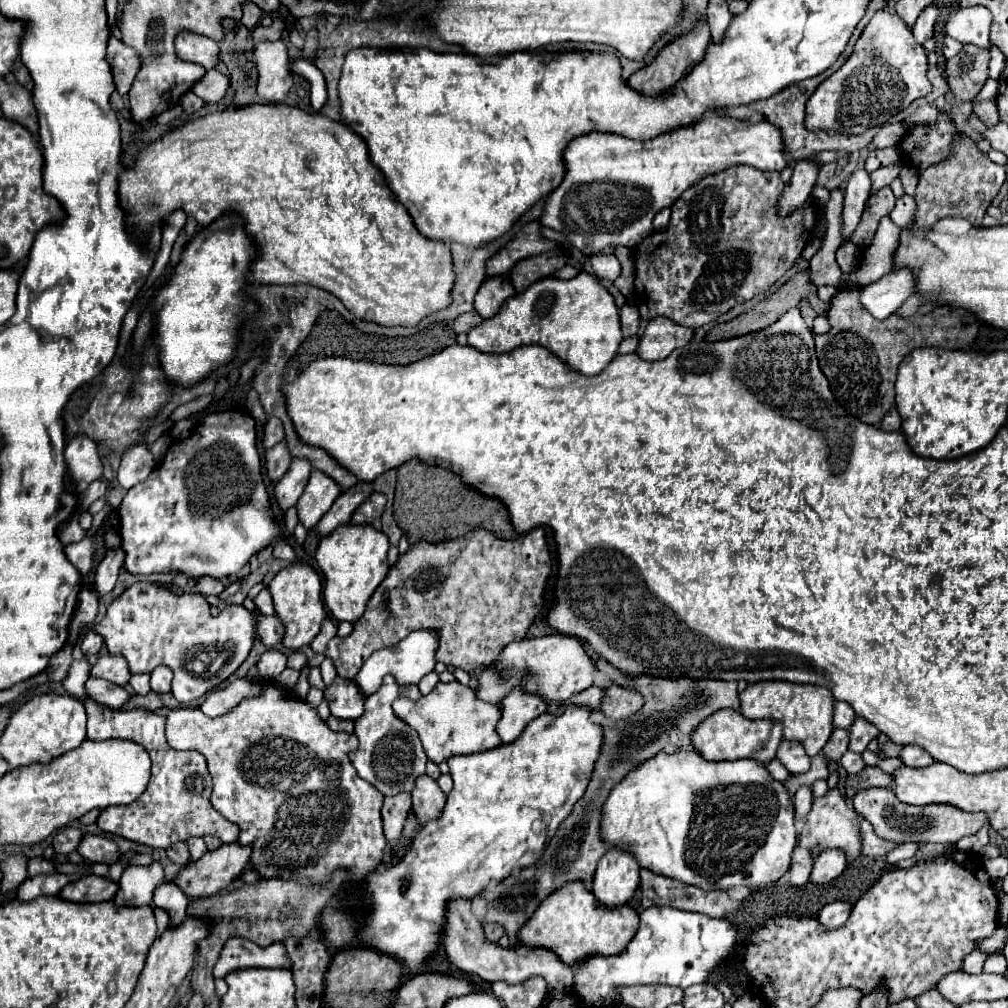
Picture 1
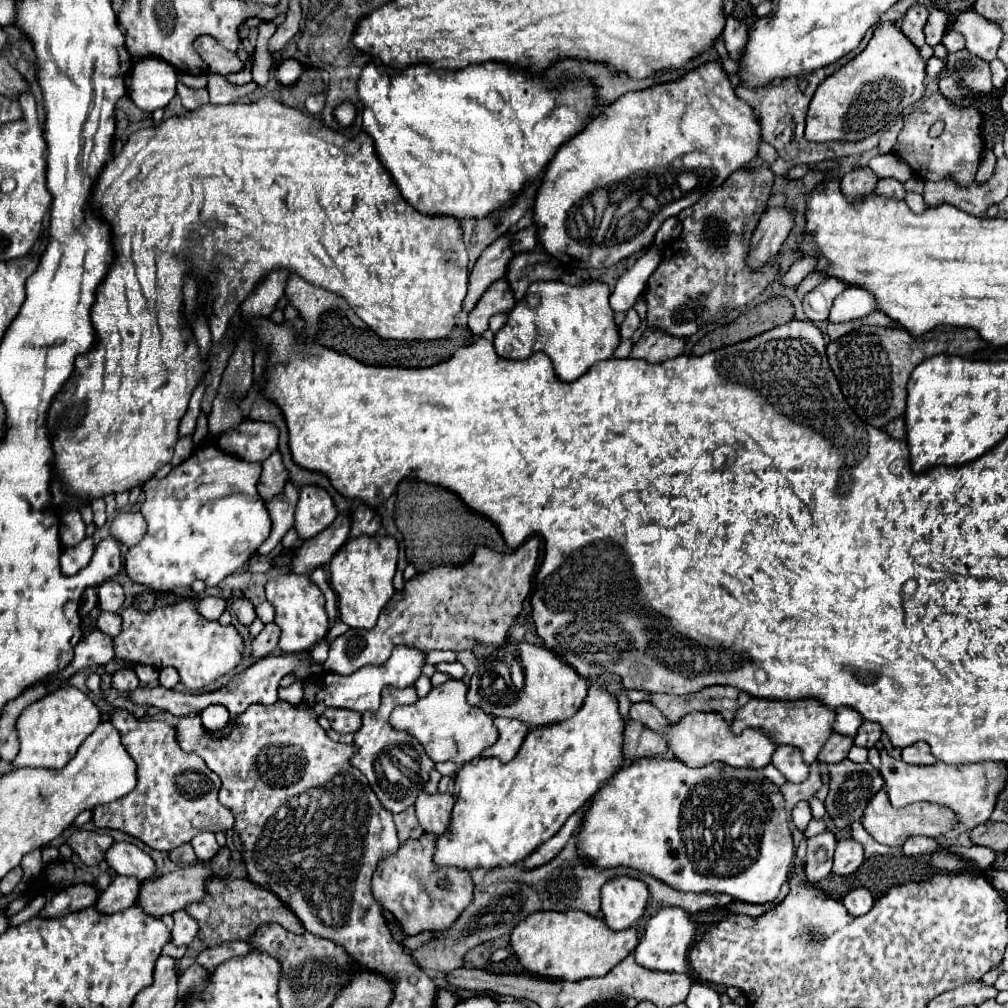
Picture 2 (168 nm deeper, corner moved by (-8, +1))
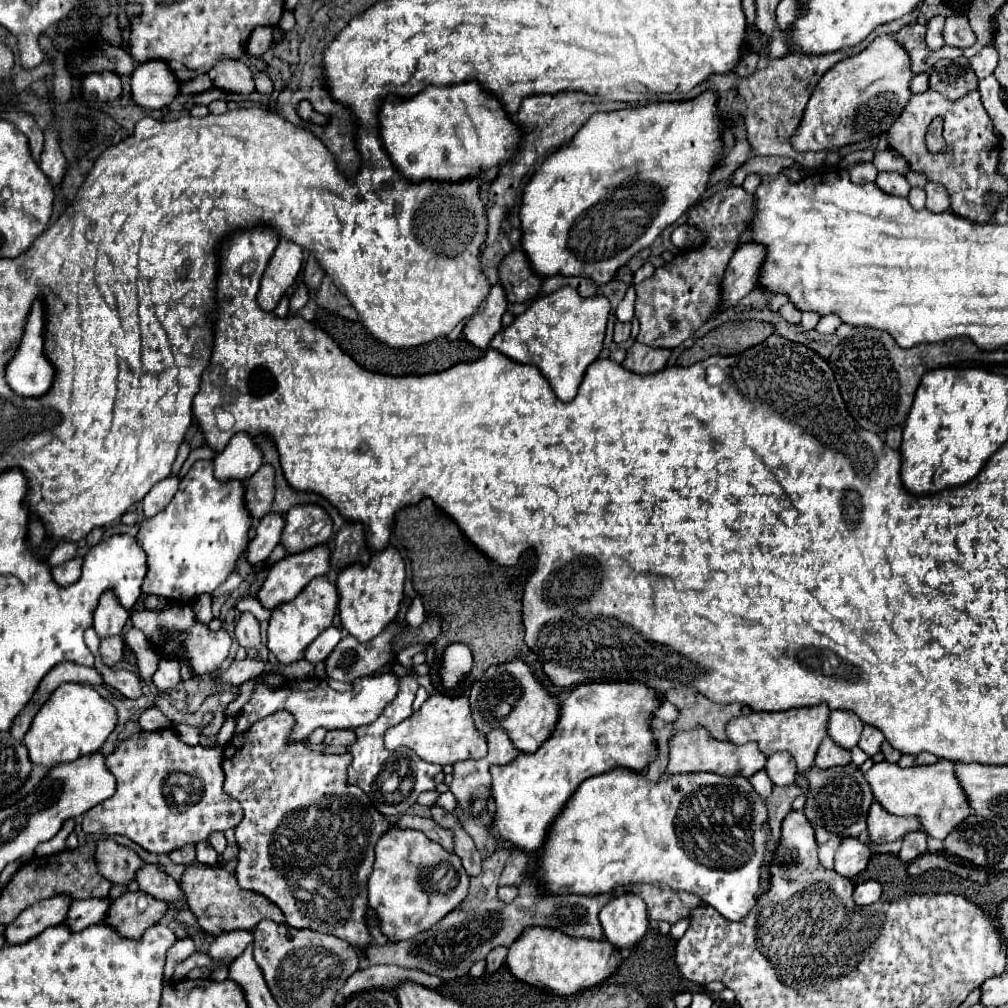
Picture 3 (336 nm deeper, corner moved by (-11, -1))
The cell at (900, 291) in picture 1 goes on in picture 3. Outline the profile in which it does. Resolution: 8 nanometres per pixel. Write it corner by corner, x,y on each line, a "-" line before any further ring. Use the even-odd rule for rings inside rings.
830,313
820,319
820,323
816,325
816,331
818,333
834,333
840,325
842,325
842,319
836,313

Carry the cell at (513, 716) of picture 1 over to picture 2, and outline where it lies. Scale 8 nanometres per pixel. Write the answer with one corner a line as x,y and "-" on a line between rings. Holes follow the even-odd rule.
495,717
493,725
495,725
495,729
499,733
499,739
497,739
497,743
493,747
483,751
479,757
497,757
499,761
507,763
507,761
511,761
517,755
521,743
523,743
523,739
525,739
525,735
529,731
517,719

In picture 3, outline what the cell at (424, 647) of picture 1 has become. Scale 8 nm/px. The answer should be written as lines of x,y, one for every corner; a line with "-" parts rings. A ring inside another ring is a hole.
392,671
358,677
358,681
352,681
350,691
334,691
328,687
326,681
316,679
316,677
302,679
302,681
288,681
280,689
270,689
266,685
258,685
254,689
250,701
236,715
236,733
248,731
252,723
256,723
256,721
264,719
266,715
272,715
274,711
280,711
280,709
286,709
296,717
294,733
298,737
290,737
292,741
308,739
316,727
356,729
360,725
368,725
380,717
384,707
396,697
398,685
400,685
400,677

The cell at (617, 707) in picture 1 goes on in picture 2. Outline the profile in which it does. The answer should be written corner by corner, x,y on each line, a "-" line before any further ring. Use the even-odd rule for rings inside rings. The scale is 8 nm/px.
643,701
643,703
631,705
629,717
633,721
639,721
643,727
663,735
669,749
673,751
673,757
681,759
687,767
703,767
703,765
719,761
719,763
725,763
731,767
763,769
765,765
771,763
771,755
775,751
775,743
771,743
771,739
765,739
765,735
761,731
747,729
741,735
731,735
729,725
723,721
723,717
719,713
693,711
693,713
687,713
681,721
671,725
653,703

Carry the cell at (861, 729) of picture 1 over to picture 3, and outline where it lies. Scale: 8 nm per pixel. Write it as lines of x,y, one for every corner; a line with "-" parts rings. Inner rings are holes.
864,725
864,731
862,731
862,737
860,737
858,747
860,747
868,757
872,757
872,755
876,755
876,753
880,751
882,741
884,741
884,735
882,735
880,729
870,727
870,725

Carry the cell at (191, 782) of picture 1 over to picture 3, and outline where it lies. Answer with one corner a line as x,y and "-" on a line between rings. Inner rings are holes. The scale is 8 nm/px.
226,717
221,730
216,735
218,743
216,743
216,745
212,745
212,747
202,747
202,745
190,747
190,745
186,745
186,743
182,743
182,741
180,741
180,737
176,735
176,731
174,731
174,729
140,731
140,733
136,733
136,735
132,735
132,737
128,737
128,739
120,741
120,745
116,747
116,751
114,751
112,755
108,755
108,757
106,757
106,765
108,765
108,769
112,771
112,775
116,777
116,787
118,787
118,789
116,789
116,793
114,793
110,799
106,799
106,801
98,803
94,809
90,809
90,811
84,815
84,819
82,819
82,831
84,831
84,833
90,833
90,835
124,835
124,837
132,839
134,843
142,845
142,847
144,847
146,851
150,851
150,853
172,853
174,849
180,849
180,847
182,847
182,845
186,845
186,843
198,843
198,841
202,841
202,839
208,839
208,835
210,835
210,833
214,833
214,831
226,831
226,829
236,827
236,825
242,821
242,807
238,805
238,801
234,801
230,795
226,795
226,793
224,793
224,771
222,771
224,743
226,743
226,741
230,741
230,739
234,736
235,725
236,723
234,717

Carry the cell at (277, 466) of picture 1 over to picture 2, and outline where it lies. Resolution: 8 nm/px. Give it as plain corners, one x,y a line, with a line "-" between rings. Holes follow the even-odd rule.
279,451
271,453
261,465
263,471
261,471
261,477
257,483
257,493
265,503
269,499
273,499
275,495
279,495
287,483
287,469
283,467
279,455
281,455

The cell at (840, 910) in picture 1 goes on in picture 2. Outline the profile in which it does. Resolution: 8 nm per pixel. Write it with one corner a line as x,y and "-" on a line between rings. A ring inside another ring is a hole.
857,887
845,895
843,903
851,915
865,915
873,907
873,895
867,887

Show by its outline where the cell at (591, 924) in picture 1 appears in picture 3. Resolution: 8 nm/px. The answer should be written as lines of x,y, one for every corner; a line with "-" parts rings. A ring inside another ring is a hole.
536,925
534,929
526,929
526,933
522,933
522,937
518,937
518,941
514,941
514,945
508,949
506,957
506,965
514,977
564,997
602,983
618,969
620,963
620,951
604,939
588,941
566,937
562,933
556,933
554,929
542,929
540,925

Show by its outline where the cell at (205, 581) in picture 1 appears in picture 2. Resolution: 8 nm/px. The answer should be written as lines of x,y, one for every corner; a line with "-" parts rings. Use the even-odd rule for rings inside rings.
235,599
233,611
235,611
241,625
251,625
255,621
255,617
257,617
255,609
253,609
253,603
249,599

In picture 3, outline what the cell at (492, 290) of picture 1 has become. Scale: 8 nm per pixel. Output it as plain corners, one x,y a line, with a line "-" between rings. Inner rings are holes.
494,283
486,301
482,301
478,311
468,319
462,337
468,343
476,345
478,349
486,351
492,337
502,329
502,315
506,311
506,307
508,307
506,293
504,293
502,285

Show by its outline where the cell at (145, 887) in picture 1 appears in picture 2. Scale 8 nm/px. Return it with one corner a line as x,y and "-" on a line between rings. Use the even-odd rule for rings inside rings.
121,875
115,877
115,881
99,893
95,901
95,909
103,915
111,915
117,911
123,911
131,907
139,895
141,883
135,883
135,879
123,879

